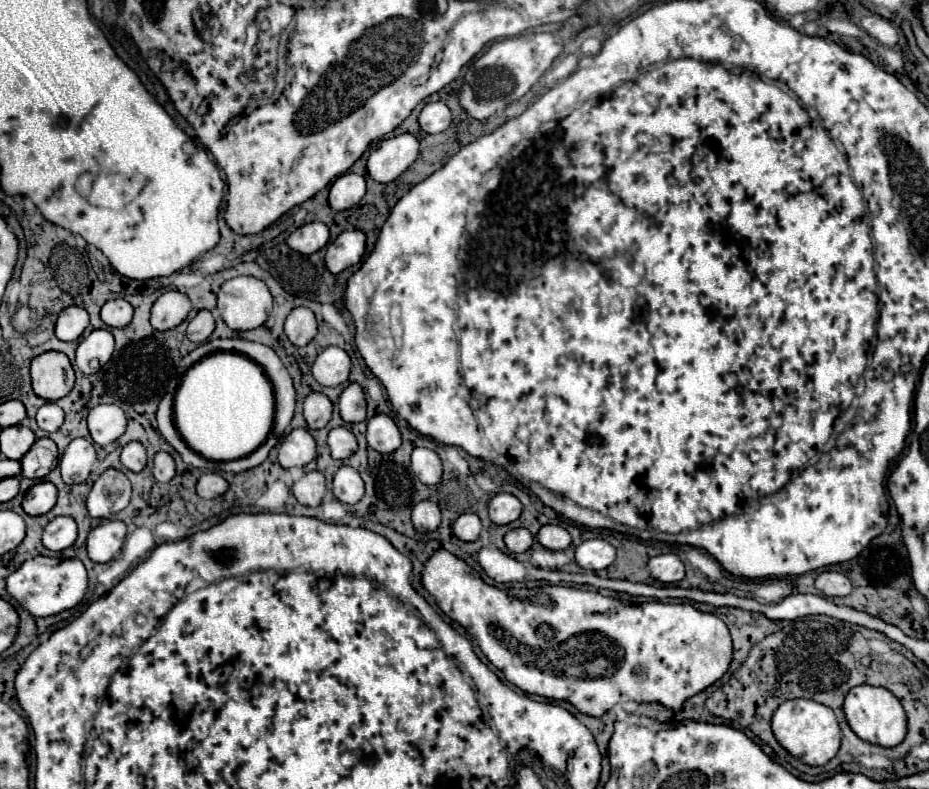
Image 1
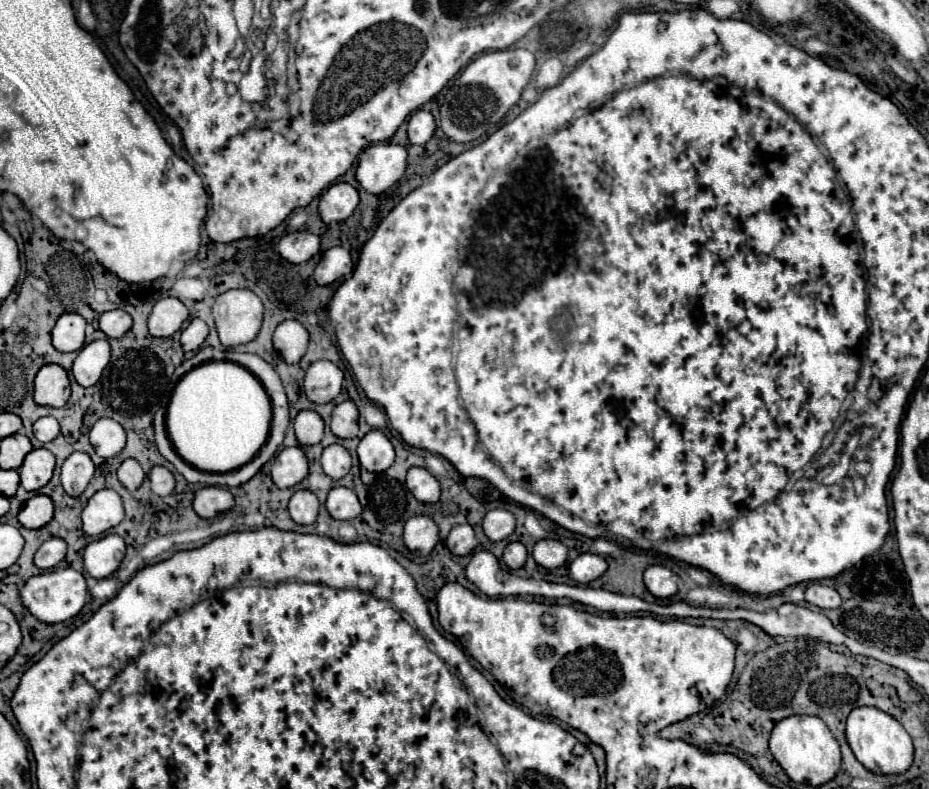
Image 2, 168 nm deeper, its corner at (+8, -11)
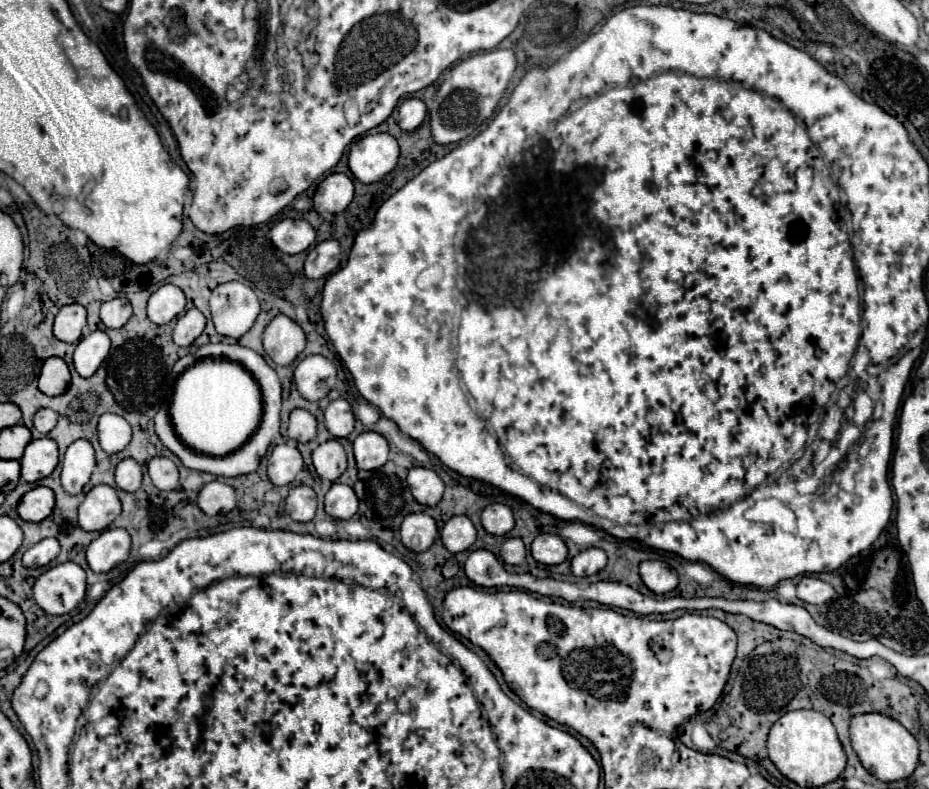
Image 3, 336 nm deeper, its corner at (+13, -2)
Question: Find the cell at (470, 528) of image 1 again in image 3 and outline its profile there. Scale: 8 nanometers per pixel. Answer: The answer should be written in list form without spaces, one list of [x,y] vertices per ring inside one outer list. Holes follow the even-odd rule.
[[[452,516],[440,530],[444,546],[456,554],[468,550],[476,542],[476,528],[468,516]]]

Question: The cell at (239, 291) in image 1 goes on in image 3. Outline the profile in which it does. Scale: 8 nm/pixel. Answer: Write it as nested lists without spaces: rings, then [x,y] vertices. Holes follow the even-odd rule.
[[[228,282],[214,288],[210,298],[216,332],[230,338],[246,334],[260,314],[258,296],[242,282]]]

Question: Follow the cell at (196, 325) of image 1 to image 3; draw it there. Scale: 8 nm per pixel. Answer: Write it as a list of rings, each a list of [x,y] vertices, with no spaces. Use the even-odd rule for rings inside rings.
[[[198,308],[186,310],[186,314],[182,314],[178,318],[178,322],[176,322],[174,344],[176,346],[182,346],[182,348],[192,346],[194,340],[202,334],[204,326],[206,326],[206,318],[204,318],[204,314]]]

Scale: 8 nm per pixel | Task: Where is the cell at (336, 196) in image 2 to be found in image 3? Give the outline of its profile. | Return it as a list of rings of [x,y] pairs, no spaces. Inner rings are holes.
[[[328,174],[316,188],[314,210],[318,214],[342,212],[354,196],[354,184],[346,174]]]

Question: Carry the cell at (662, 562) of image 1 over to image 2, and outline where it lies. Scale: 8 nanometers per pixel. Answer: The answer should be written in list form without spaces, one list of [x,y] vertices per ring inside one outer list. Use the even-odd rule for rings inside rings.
[[[653,565],[653,567],[645,569],[643,581],[645,581],[647,589],[659,599],[667,599],[667,597],[675,595],[679,589],[679,585],[677,585],[679,577],[671,569],[661,567],[661,565]]]

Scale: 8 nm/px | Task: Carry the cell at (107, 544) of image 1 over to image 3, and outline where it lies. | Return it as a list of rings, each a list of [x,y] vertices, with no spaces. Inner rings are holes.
[[[122,528],[104,530],[96,540],[90,542],[86,560],[96,574],[106,574],[122,564],[130,554],[130,534]]]

